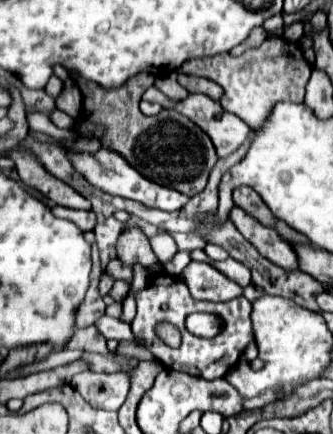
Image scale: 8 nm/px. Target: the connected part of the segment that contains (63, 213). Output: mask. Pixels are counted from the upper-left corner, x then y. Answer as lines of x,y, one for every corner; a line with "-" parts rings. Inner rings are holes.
55,205
53,207
53,215
55,217
61,217
61,219
73,221
83,231
93,231
95,225
97,225
97,215
93,211
77,211
77,209
67,209
67,207

